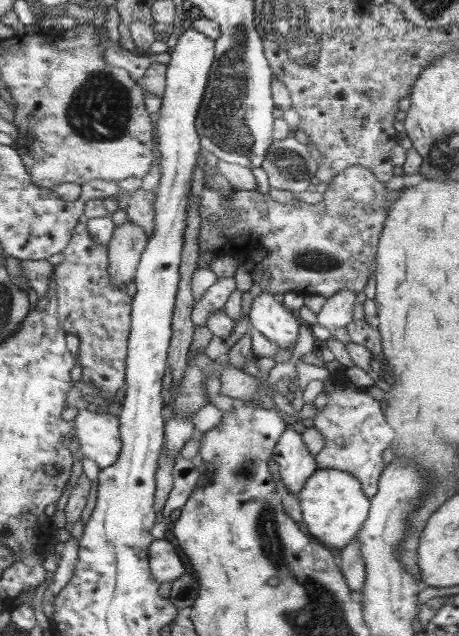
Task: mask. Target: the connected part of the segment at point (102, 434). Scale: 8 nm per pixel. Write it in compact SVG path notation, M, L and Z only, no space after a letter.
M87 408L71 422L72 436L76 437L81 453L96 461L101 470L117 464L122 456L120 416L96 413Z

